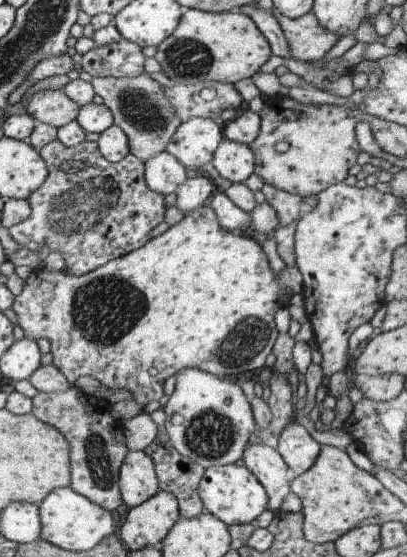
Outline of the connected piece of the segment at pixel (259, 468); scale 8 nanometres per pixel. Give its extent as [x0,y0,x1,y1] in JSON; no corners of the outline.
[242,444,290,512]

